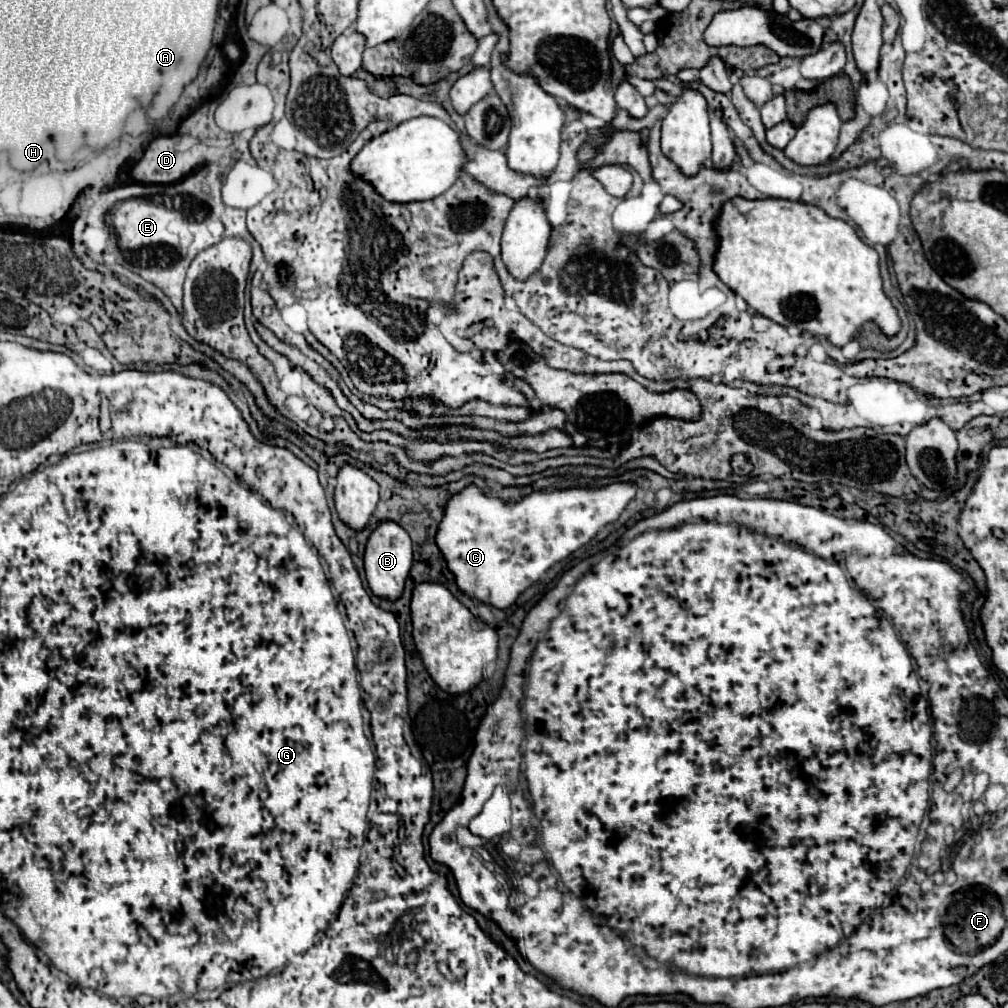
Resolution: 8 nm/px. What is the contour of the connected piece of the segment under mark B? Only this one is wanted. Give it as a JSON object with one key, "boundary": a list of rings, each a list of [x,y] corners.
{"boundary":[[[379,521],[367,539],[365,555],[363,555],[369,589],[377,597],[387,597],[387,599],[401,597],[403,587],[405,587],[405,579],[411,569],[411,561],[413,561],[413,551],[411,551],[411,539],[409,539],[407,531],[403,531],[403,527],[399,527],[397,523]]]}

